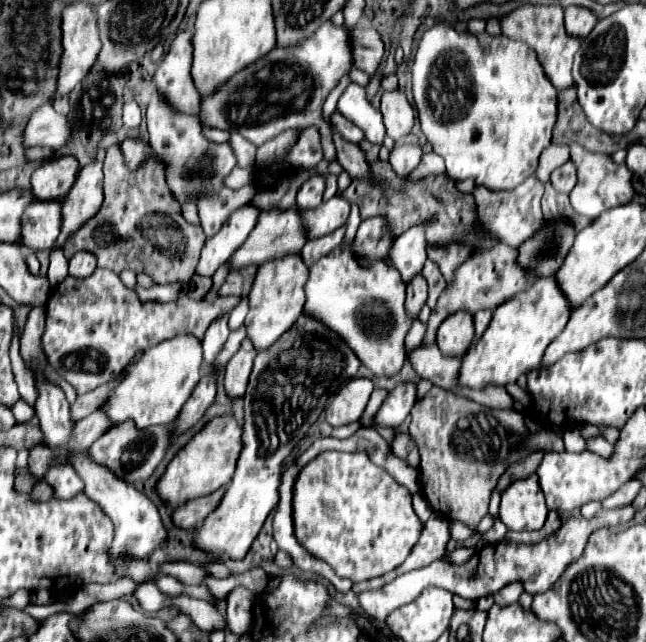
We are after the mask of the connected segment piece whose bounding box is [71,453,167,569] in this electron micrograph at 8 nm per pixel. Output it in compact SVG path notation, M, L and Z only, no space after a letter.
M77 453L71 455L73 469L85 483L85 495L93 499L103 513L113 521L113 543L107 549L109 563L113 569L117 569L117 563L123 559L149 559L149 555L159 547L161 543L167 541L167 531L161 523L157 507L133 485L125 485L125 481L119 481L119 477L113 477L113 473L101 469L101 465L93 465L89 461L87 453Z

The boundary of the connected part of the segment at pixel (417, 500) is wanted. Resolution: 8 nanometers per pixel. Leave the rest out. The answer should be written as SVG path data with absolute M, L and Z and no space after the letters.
M421 492L414 493L412 495L412 504L415 513L419 517L420 521L424 524L433 514L433 511L424 495Z

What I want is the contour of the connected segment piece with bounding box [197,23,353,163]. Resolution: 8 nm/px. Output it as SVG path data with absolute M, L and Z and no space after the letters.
M333 23L321 25L311 37L293 47L275 47L253 65L229 77L209 97L201 97L199 123L223 131L237 131L255 147L287 129L305 129L315 125L323 135L325 161L336 159L336 149L329 141L329 123L321 117L321 105L329 91L351 69L351 49L347 29Z

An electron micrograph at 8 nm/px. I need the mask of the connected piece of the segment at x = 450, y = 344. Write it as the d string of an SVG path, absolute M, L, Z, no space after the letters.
M457 311L453 317L447 317L437 331L437 347L441 353L451 357L463 357L471 347L475 337L473 315L467 311Z

